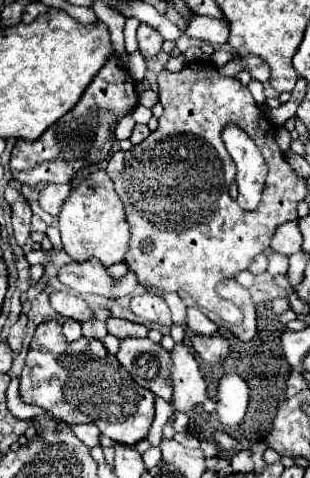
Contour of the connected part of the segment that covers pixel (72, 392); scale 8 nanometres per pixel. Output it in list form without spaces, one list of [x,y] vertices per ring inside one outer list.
[[[45,322],[37,328],[29,354],[27,354],[27,364],[21,374],[21,398],[27,404],[45,408],[51,412],[57,420],[67,422],[67,424],[97,424],[101,434],[109,436],[111,440],[119,444],[133,446],[139,440],[143,440],[151,428],[153,422],[153,392],[141,388],[129,372],[111,356],[103,342],[99,340],[89,340],[89,338],[79,338],[77,342],[67,342],[65,336],[61,334],[61,324],[57,322]]]

